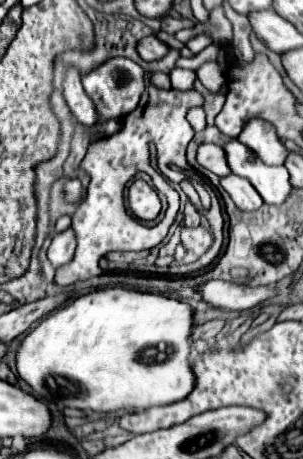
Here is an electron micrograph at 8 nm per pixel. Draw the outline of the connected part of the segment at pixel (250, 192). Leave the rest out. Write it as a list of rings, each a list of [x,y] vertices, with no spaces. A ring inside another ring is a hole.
[[[230,174],[220,180],[220,186],[228,192],[228,196],[234,200],[234,204],[240,210],[256,210],[262,206],[260,194],[254,190],[254,186],[236,174]]]

